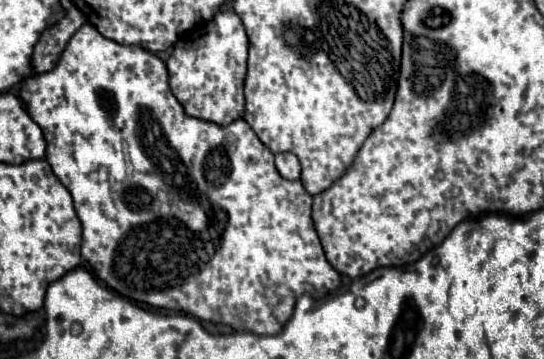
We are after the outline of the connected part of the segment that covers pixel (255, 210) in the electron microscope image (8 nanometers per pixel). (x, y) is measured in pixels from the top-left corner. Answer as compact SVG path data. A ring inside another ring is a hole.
M84 24L66 44L64 52L60 54L56 66L48 74L38 74L26 78L20 90L20 98L32 116L32 120L42 128L46 138L46 160L52 166L56 178L68 188L74 198L76 214L82 222L82 258L94 268L94 274L104 280L112 290L118 294L144 302L154 308L166 308L184 312L198 320L226 324L238 332L254 332L254 334L278 334L282 326L290 320L294 304L300 296L318 298L318 294L328 294L330 290L340 288L340 274L330 266L320 246L310 210L312 210L312 196L304 190L302 182L286 180L278 174L274 166L274 154L260 142L254 130L244 120L234 120L226 128L218 128L212 122L204 122L198 118L190 118L184 114L184 108L174 98L168 86L168 70L166 64L146 52L140 46L122 46L114 40L108 40L98 34L92 24ZM238 140L238 164L234 160ZM174 200L186 200L198 208L194 212L182 212L174 208Z

